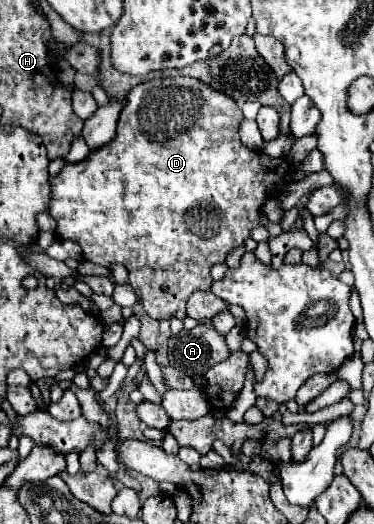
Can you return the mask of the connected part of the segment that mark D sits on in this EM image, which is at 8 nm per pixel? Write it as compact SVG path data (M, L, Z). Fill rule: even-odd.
M187 76L153 78L153 80L147 80L139 86L135 86L129 92L129 96L125 98L125 104L123 104L123 110L119 116L119 124L117 124L115 140L107 148L101 148L99 152L91 152L79 164L65 164L63 170L55 178L51 178L49 214L57 220L57 236L63 240L75 240L83 250L83 258L93 264L99 264L99 266L123 264L129 270L131 286L137 292L143 310L151 318L155 318L155 320L171 320L171 318L183 320L187 316L185 304L187 304L189 296L197 290L211 288L211 282L213 282L209 276L211 266L225 262L227 254L233 248L243 246L245 240L251 238L251 230L255 226L259 226L263 204L267 202L267 198L271 198L271 194L275 194L277 190L281 190L287 184L289 174L291 174L291 162L287 158L283 158L283 156L269 158L261 150L249 150L247 146L243 146L243 142L239 140L239 124L241 122L243 122L243 112L237 106L237 102L231 96L217 92L215 88L211 88L209 84L205 84L197 78L187 78ZM161 286L167 286L167 292L163 292Z

